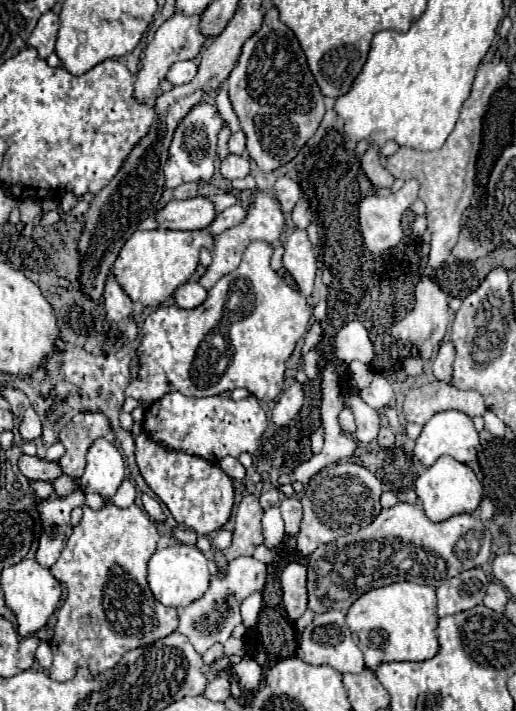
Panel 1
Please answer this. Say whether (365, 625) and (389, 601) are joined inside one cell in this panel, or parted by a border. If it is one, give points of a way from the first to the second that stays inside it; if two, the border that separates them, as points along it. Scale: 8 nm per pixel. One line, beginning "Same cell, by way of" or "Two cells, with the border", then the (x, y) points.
Same cell, by way of (380, 614)

